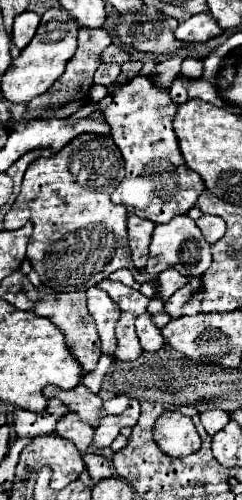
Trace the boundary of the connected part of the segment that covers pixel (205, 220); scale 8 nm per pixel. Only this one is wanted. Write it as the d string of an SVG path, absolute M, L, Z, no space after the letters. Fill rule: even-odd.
M201 215L197 219L197 225L209 243L215 243L225 235L225 221L217 215Z

